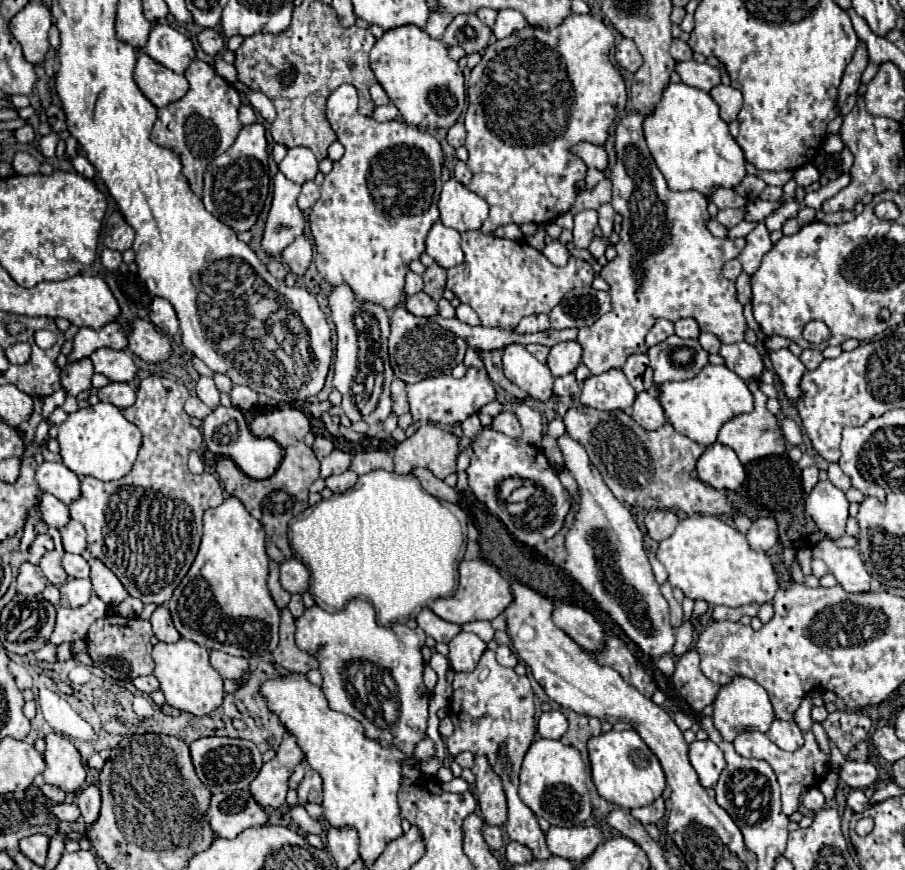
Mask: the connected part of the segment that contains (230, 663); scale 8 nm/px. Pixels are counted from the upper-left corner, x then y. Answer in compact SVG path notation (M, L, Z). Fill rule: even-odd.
M210 651L210 663L212 667L222 675L222 679L244 679L244 673L248 671L248 659L234 657L224 651Z

